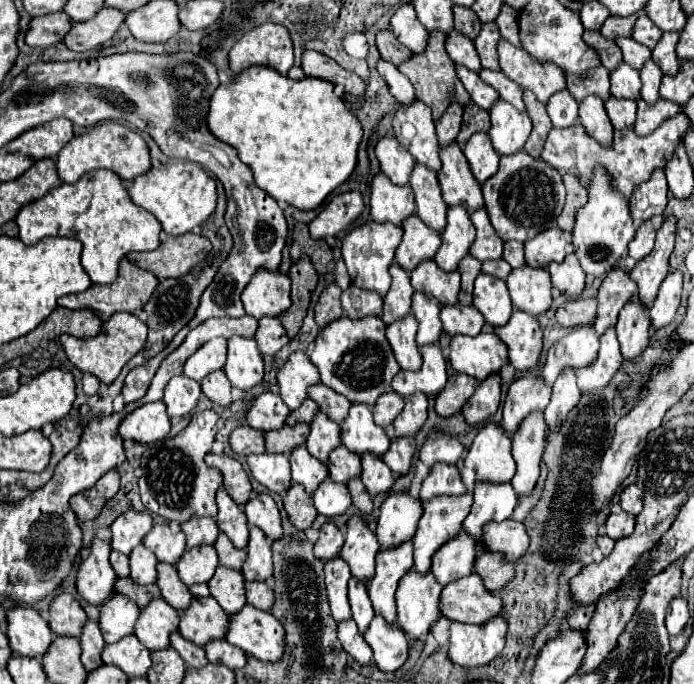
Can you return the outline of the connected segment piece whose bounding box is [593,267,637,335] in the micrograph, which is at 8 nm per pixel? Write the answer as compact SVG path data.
M613 267L607 273L607 277L603 279L599 293L597 293L597 317L593 323L593 327L599 335L603 335L605 329L615 325L619 311L635 295L635 291L637 291L637 285L629 277L627 271Z

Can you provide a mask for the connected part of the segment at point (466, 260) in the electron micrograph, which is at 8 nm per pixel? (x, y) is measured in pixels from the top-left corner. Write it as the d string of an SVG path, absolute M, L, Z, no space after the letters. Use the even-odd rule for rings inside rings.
M467 255L459 263L459 273L461 273L461 291L459 291L459 303L461 305L471 305L473 297L473 281L481 273L481 263L475 261L475 257Z

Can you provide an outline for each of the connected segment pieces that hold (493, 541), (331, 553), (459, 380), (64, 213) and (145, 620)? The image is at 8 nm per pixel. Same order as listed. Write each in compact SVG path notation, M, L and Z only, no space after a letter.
M507 519L503 523L487 523L483 527L483 535L481 535L481 547L495 553L503 553L507 561L517 561L519 557L523 557L523 553L527 551L529 545L529 537L523 529L523 523L517 523L513 519Z
M331 521L325 523L319 529L319 539L315 541L315 557L323 559L323 561L327 561L331 557L337 557L341 553L343 541L345 541L343 531Z
M467 375L451 377L435 399L435 411L441 417L449 417L449 415L459 413L463 409L463 403L475 391L475 385L477 385L477 381L473 377L467 377Z
M97 169L85 173L77 183L61 183L47 195L27 203L15 217L19 225L19 239L25 245L35 245L47 235L73 237L83 243L81 265L93 283L111 283L115 279L119 261L131 251L153 251L159 247L161 225L151 213L139 209L127 195L121 179Z
M153 599L141 609L135 623L135 637L149 649L167 649L169 635L179 631L179 613L165 599Z

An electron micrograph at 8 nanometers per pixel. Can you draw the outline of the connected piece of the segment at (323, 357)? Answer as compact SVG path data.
M343 315L331 321L325 329L319 331L311 361L319 369L321 381L327 387L345 395L351 403L361 401L365 405L373 405L381 393L391 389L391 379L401 369L385 337L385 323L381 317L373 315L363 319L351 319Z

